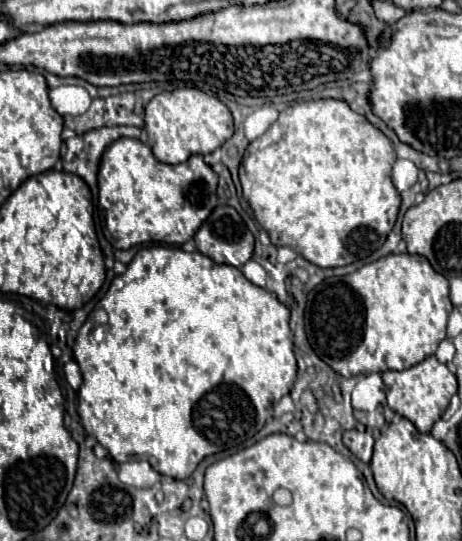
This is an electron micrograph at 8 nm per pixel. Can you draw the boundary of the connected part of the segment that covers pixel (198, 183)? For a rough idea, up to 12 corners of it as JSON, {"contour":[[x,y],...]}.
{"contour":[[107,146],[99,208],[109,242],[185,244],[217,206],[217,174]]}

